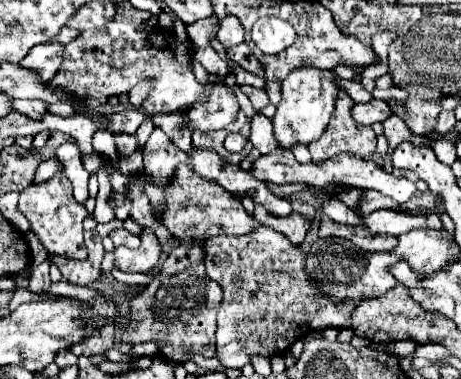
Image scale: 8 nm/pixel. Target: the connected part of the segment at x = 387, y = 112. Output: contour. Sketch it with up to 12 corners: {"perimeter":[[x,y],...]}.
{"perimeter":[[383,99],[355,105],[359,125],[383,123],[393,109]]}

